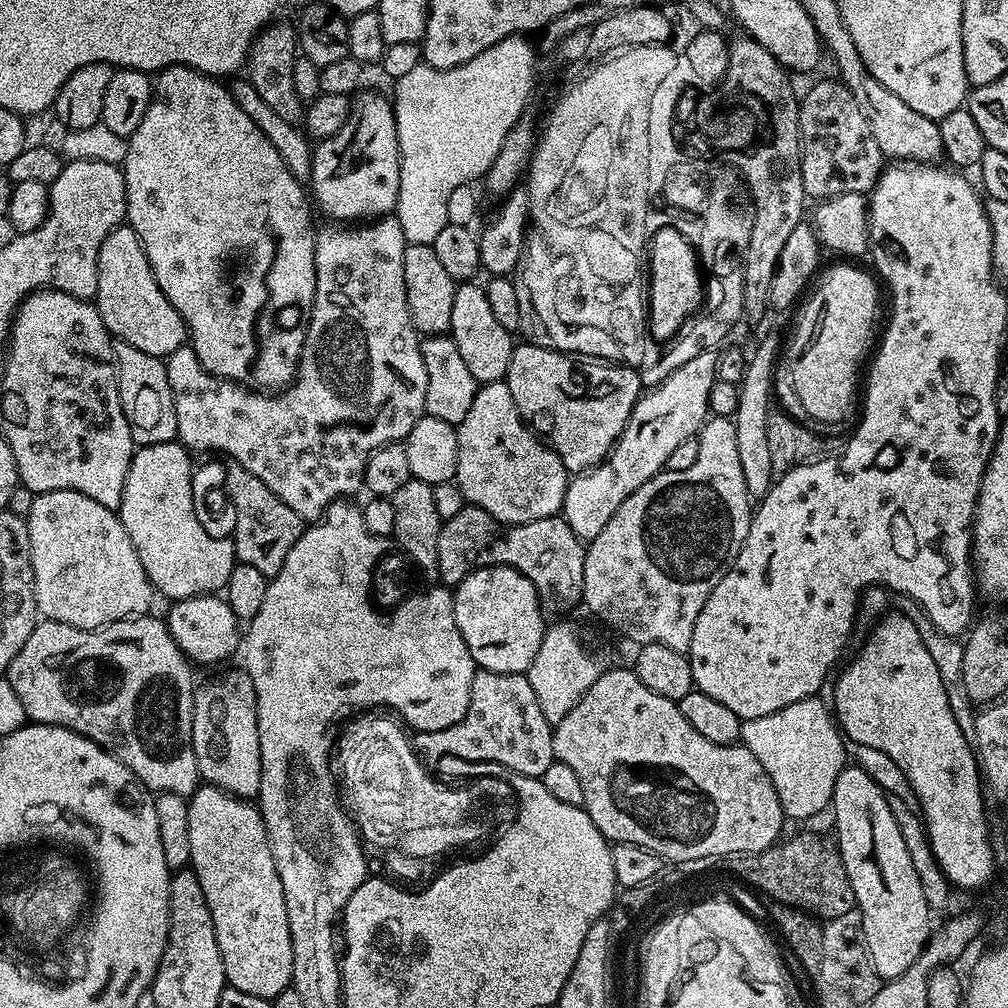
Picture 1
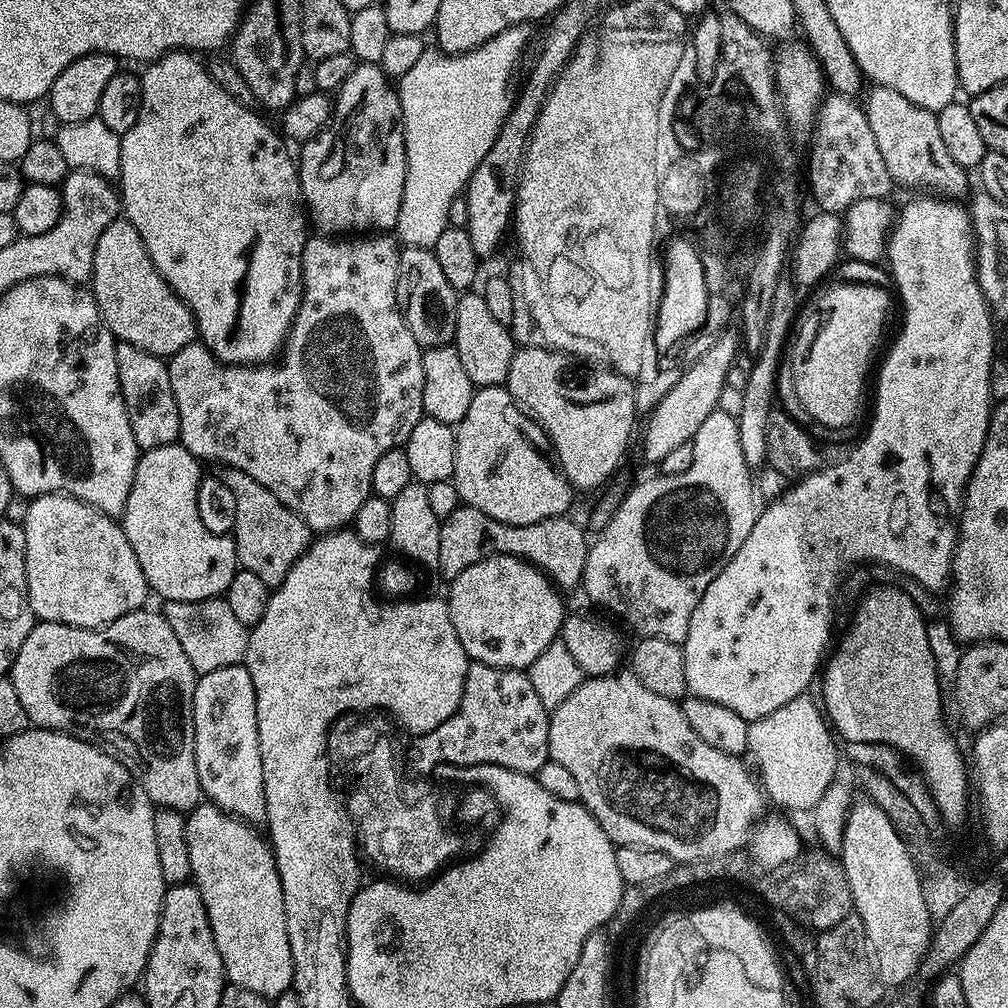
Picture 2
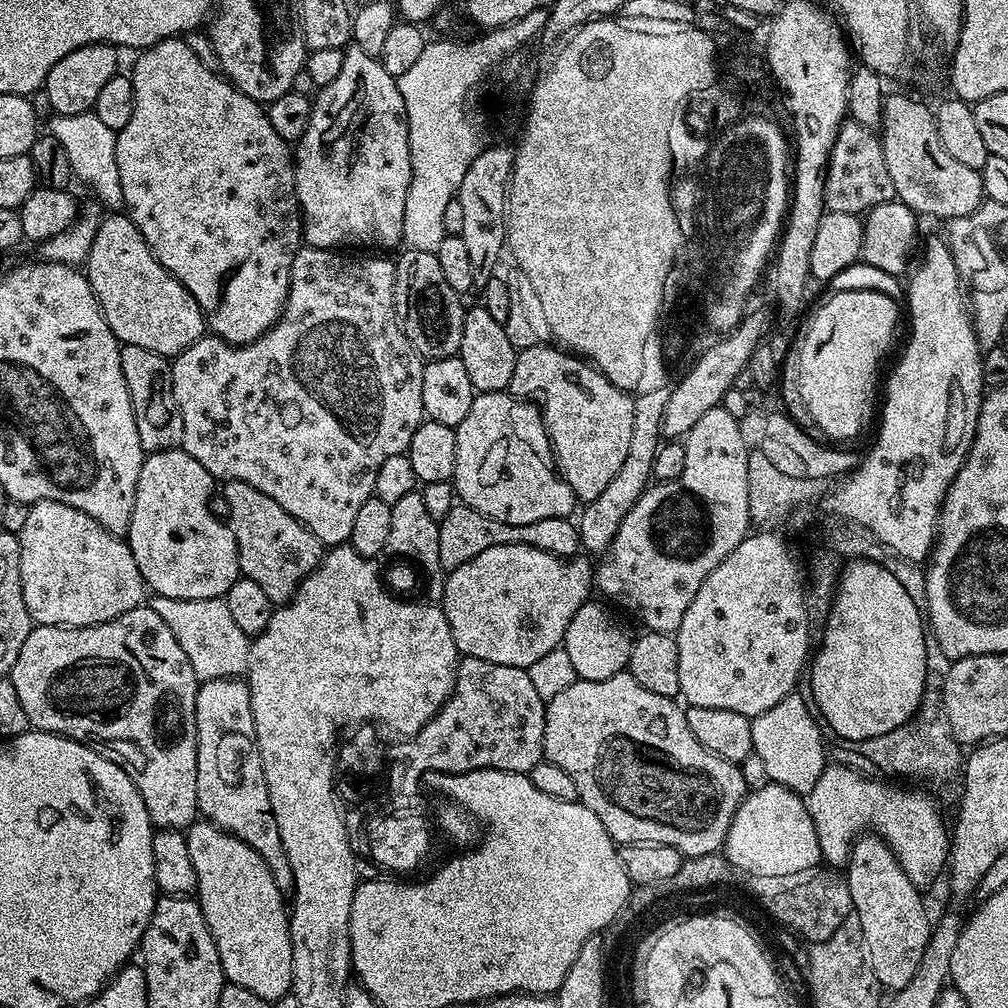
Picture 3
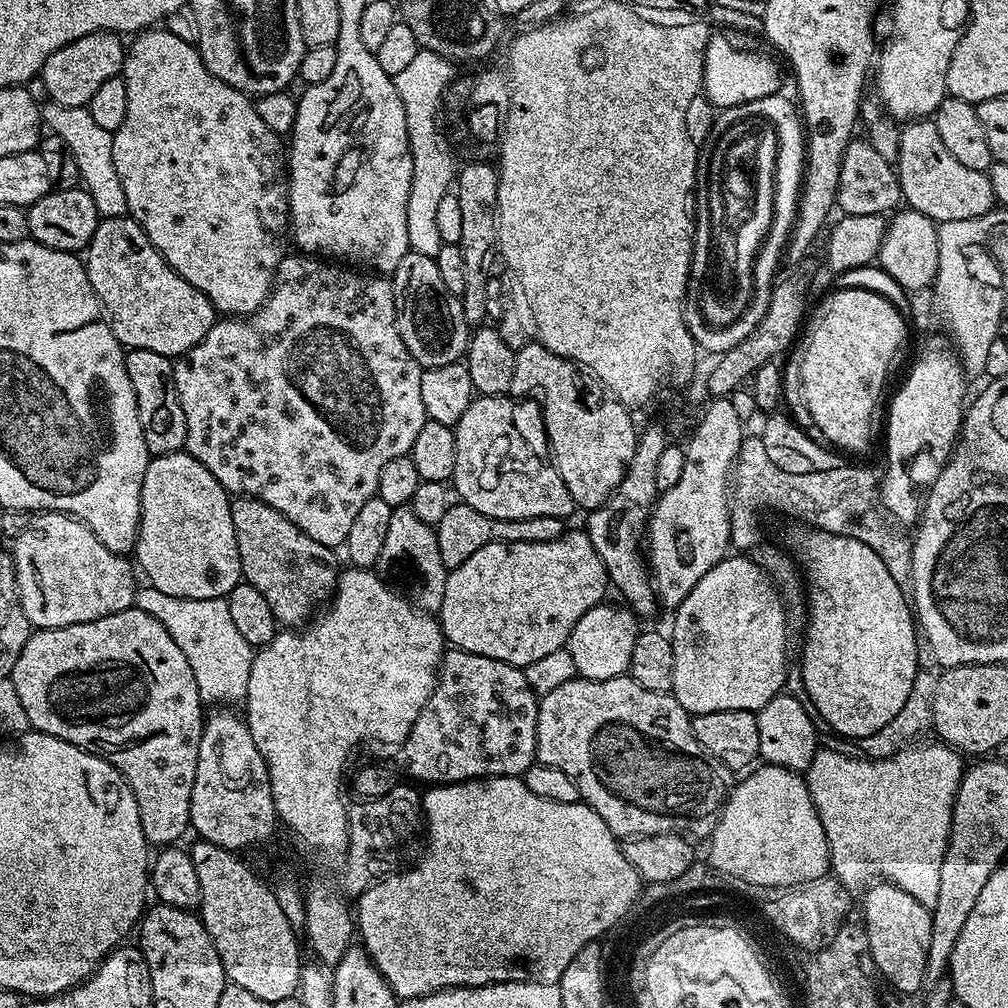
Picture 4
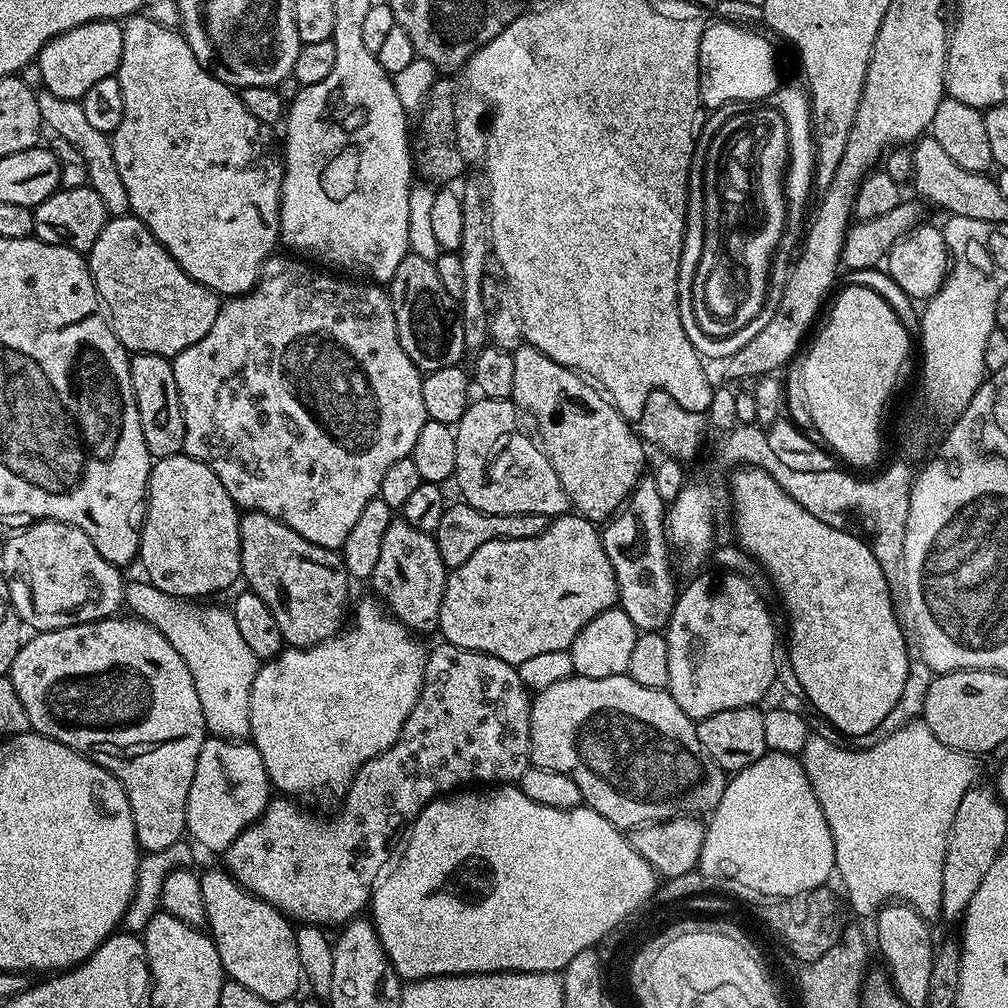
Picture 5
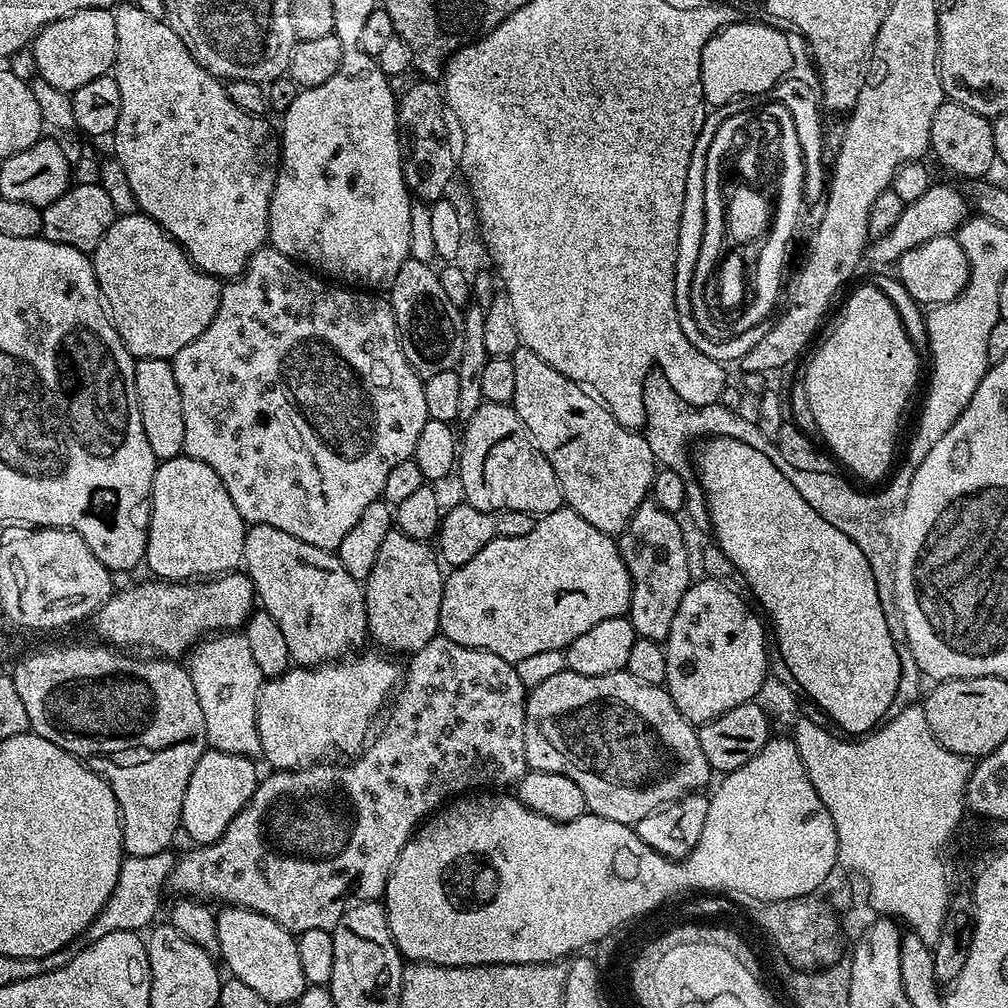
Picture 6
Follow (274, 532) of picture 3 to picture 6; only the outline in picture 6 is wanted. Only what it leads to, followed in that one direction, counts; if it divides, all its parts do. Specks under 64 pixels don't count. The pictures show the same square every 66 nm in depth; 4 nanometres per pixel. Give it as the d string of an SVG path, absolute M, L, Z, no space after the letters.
M265 524L251 525L244 534L243 571L252 579L259 607L278 622L293 661L300 666L331 664L355 653L369 639L366 602L361 581L350 578L335 551L302 542L286 530Z

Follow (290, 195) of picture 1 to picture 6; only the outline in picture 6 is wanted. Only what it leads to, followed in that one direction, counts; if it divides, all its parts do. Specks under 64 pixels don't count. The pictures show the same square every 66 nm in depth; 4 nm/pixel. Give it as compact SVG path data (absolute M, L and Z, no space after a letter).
M124 2L117 3L114 11L114 27L118 33L114 75L122 94L122 114L118 114L118 126L110 136L116 151L114 159L122 166L126 182L134 190L136 207L143 215L161 224L183 246L197 268L217 278L235 278L248 267L252 255L265 247L268 234L262 234L262 228L258 228L258 218L238 218L234 214L234 192L238 192L234 180L222 170L202 168L198 164L198 136L192 124L192 116L200 116L202 112L198 100L220 102L222 90L226 102L230 102L227 87L193 58L182 38L163 19L155 20L146 9Z

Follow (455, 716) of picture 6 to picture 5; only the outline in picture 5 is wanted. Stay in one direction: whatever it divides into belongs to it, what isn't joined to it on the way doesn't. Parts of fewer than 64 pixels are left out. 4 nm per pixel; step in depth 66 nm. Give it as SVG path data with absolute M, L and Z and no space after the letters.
M440 642L436 649L431 649L428 652L428 661L424 667L424 689L420 691L420 697L414 706L414 710L410 710L410 716L406 718L406 722L402 726L402 734L393 744L387 745L383 752L379 752L373 760L363 764L359 772L351 777L350 783L347 785L347 788L349 787L348 793L344 796L344 805L341 806L340 813L333 820L324 821L319 820L316 816L311 816L308 812L303 812L296 805L299 803L295 799L269 799L261 816L248 828L242 829L233 844L223 853L223 867L228 875L236 879L245 890L257 896L260 900L264 900L270 906L274 906L279 912L283 912L285 916L299 922L301 925L327 926L326 924L336 924L335 926L340 926L353 918L359 917L363 913L360 911L363 908L365 911L369 907L372 899L372 890L376 887L382 873L385 871L384 863L388 860L388 843L392 840L392 831L403 820L405 822L415 820L417 814L431 800L437 799L441 794L452 794L465 786L475 785L472 784L475 780L480 783L477 784L480 786L499 786L519 782L522 774L526 774L526 770L530 767L530 757L532 755L532 747L530 746L531 709L530 693L524 687L520 675L516 673L516 665L502 662L502 658L494 658L485 652L475 652L474 650L459 648L447 642Z

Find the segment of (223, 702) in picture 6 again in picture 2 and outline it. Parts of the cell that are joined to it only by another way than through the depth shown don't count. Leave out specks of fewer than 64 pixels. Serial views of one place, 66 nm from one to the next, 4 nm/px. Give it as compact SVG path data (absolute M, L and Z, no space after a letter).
M213 598L195 604L179 604L177 600L169 600L163 607L162 614L170 622L174 634L178 634L178 642L182 642L182 650L186 658L190 658L195 672L210 672L243 661L250 630L234 618L227 599Z

